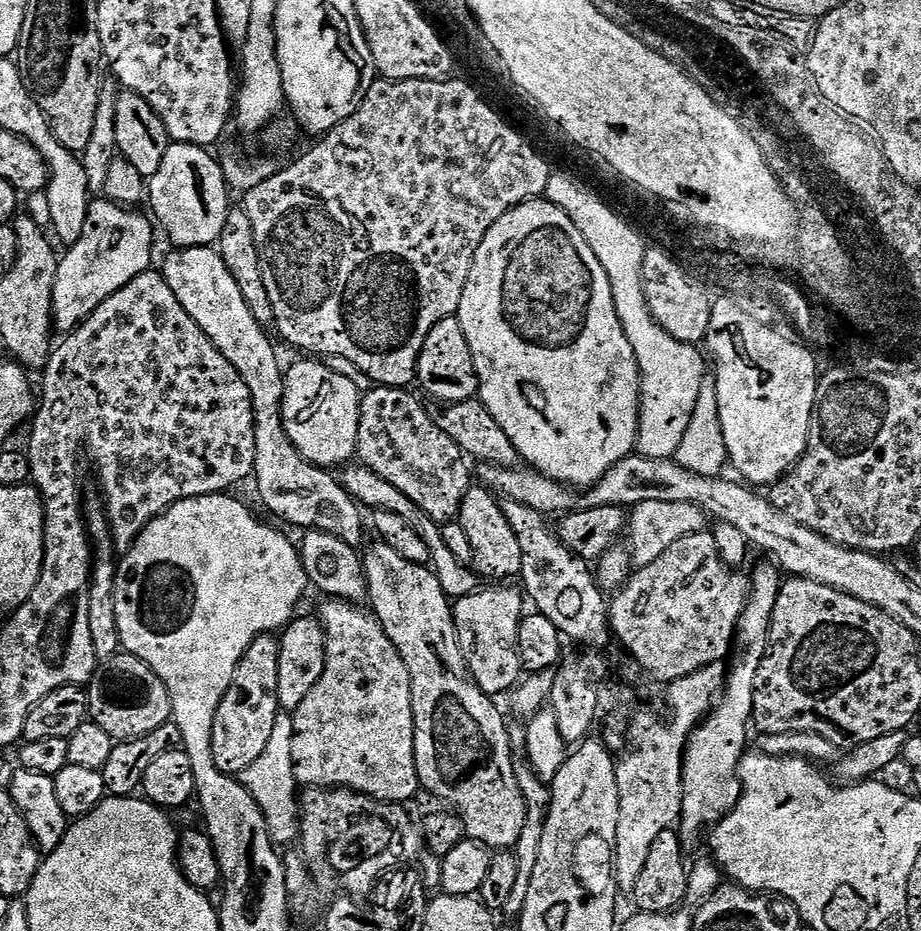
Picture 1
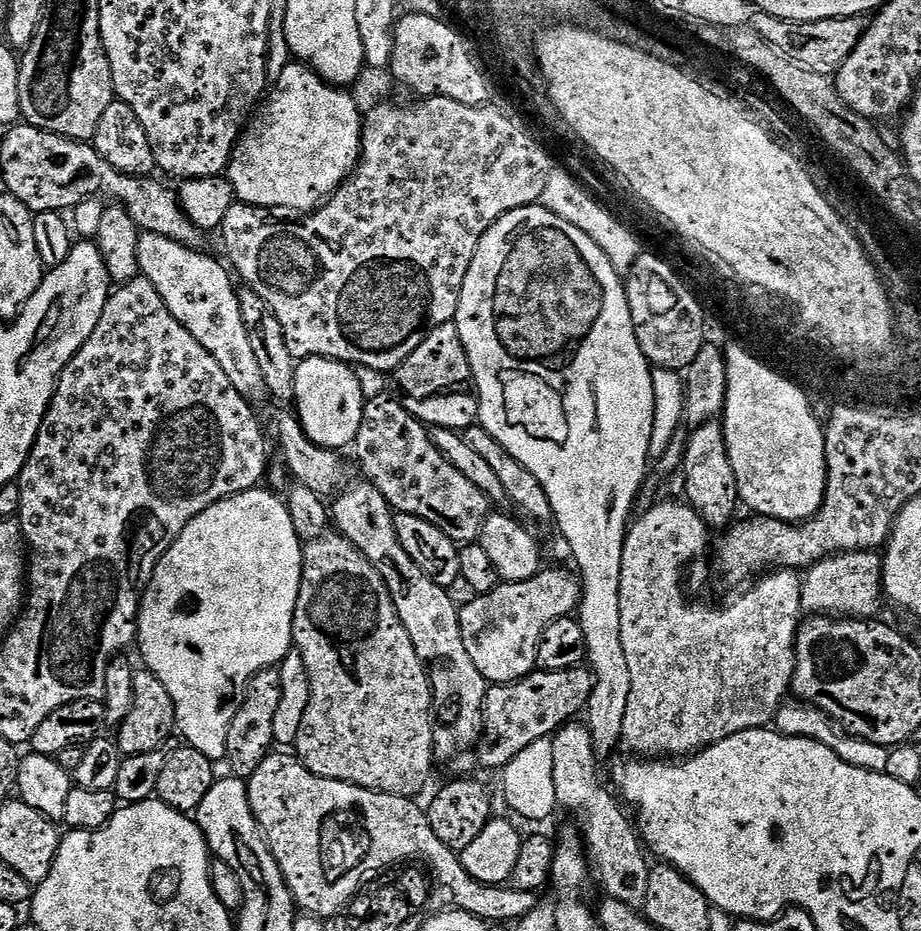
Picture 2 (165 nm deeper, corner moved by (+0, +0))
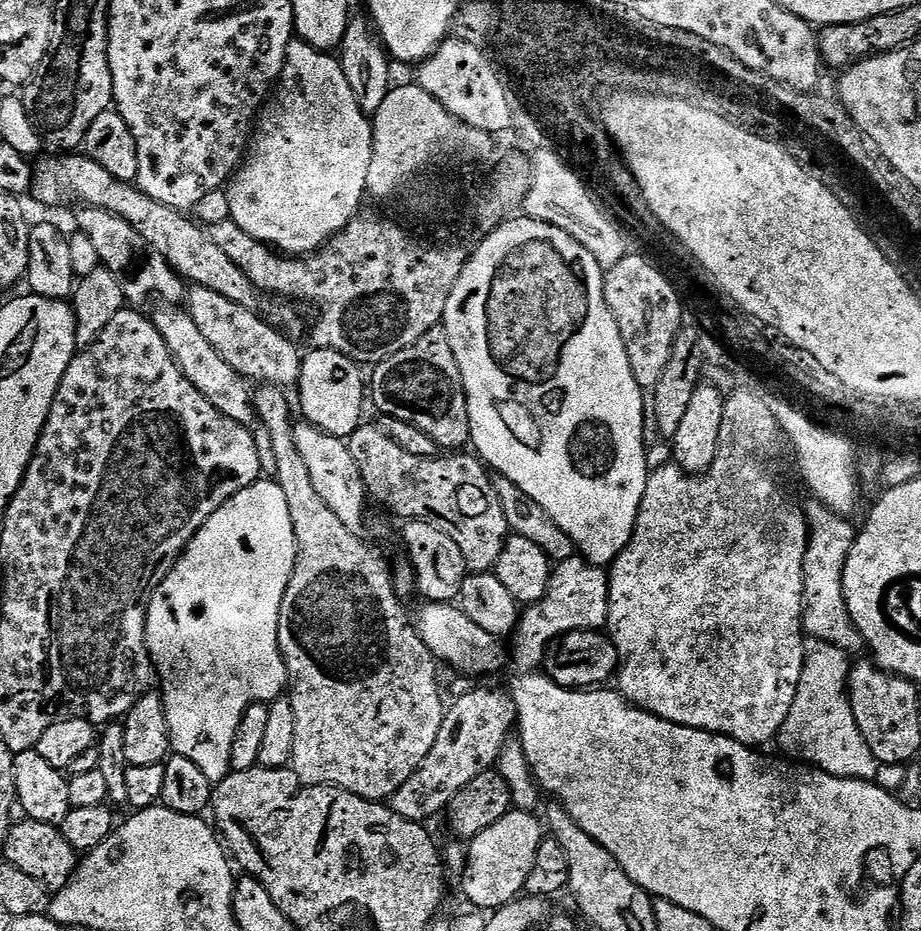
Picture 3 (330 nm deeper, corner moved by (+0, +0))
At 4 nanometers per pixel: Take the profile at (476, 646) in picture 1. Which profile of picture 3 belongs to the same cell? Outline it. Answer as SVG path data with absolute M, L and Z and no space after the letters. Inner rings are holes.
M577 554L571 556L568 560L561 560L555 565L552 580L548 583L548 592L544 597L538 601L537 604L529 604L520 613L520 618L516 622L516 631L511 637L510 643L512 643L512 654L510 650L510 656L516 659L516 664L520 667L520 670L536 670L544 663L544 656L548 653L548 647L551 646L553 640L557 640L558 637L564 636L567 632L586 632L589 630L600 630L607 625L608 622L608 572L605 571L601 565L592 564L589 560L585 560L583 556Z

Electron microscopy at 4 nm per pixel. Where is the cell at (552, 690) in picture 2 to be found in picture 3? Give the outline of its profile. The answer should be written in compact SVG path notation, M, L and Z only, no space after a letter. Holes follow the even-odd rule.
M476 688L473 692L462 693L453 704L451 701L447 705L442 730L438 730L430 754L422 758L422 766L418 766L418 770L414 770L414 774L410 774L410 778L406 778L390 797L392 811L417 822L428 822L439 812L441 815L458 790L470 786L478 774L491 772L497 767L516 727L516 707L507 691Z

